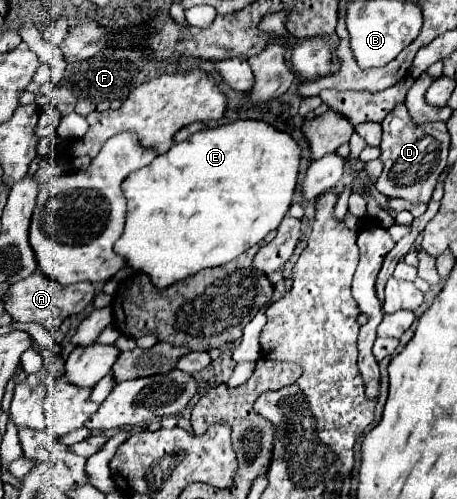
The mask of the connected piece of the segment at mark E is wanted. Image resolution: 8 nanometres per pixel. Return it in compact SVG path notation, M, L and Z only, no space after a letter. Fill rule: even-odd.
M246 118L198 130L122 182L128 212L124 234L114 244L114 250L126 258L128 266L146 272L158 288L166 288L202 268L222 266L280 226L296 192L300 160L302 146L292 134L264 120Z

